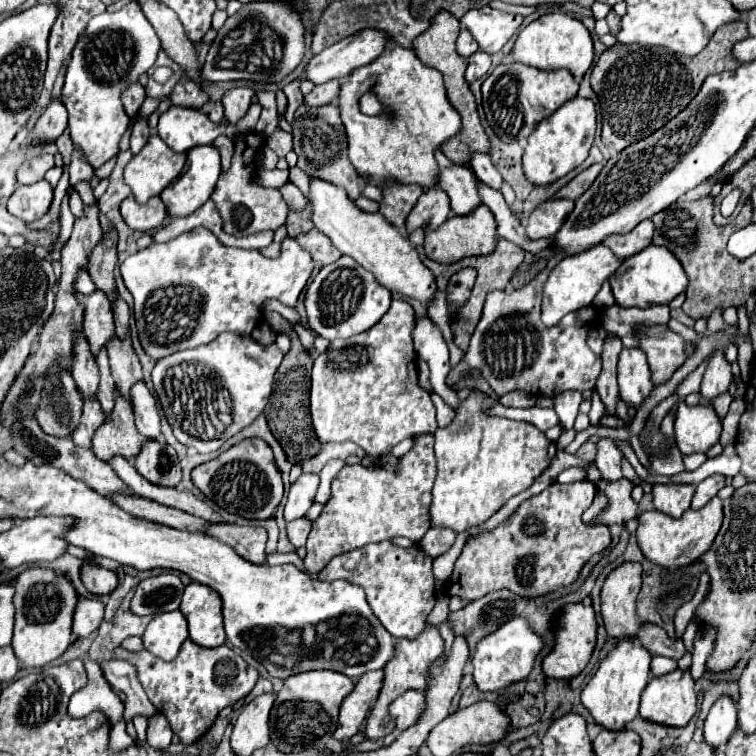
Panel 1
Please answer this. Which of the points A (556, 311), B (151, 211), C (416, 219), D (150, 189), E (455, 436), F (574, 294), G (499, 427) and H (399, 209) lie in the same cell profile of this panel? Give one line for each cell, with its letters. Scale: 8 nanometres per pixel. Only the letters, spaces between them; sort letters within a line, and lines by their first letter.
A F
B
C
D
E G
H

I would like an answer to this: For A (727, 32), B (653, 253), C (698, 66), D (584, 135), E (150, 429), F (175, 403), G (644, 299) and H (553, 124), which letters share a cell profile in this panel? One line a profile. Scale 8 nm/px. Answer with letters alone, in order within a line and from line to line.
A C
B G
D H
E
F

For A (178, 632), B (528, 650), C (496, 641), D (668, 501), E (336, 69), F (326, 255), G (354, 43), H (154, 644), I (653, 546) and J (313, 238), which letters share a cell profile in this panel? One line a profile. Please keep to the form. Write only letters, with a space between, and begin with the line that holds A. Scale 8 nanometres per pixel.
A H
B C
D
E G
F J
I

